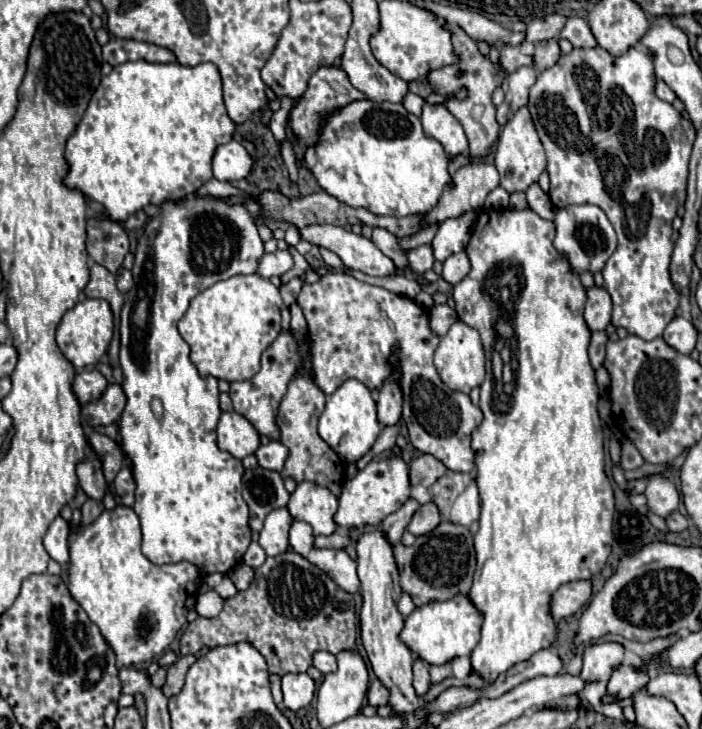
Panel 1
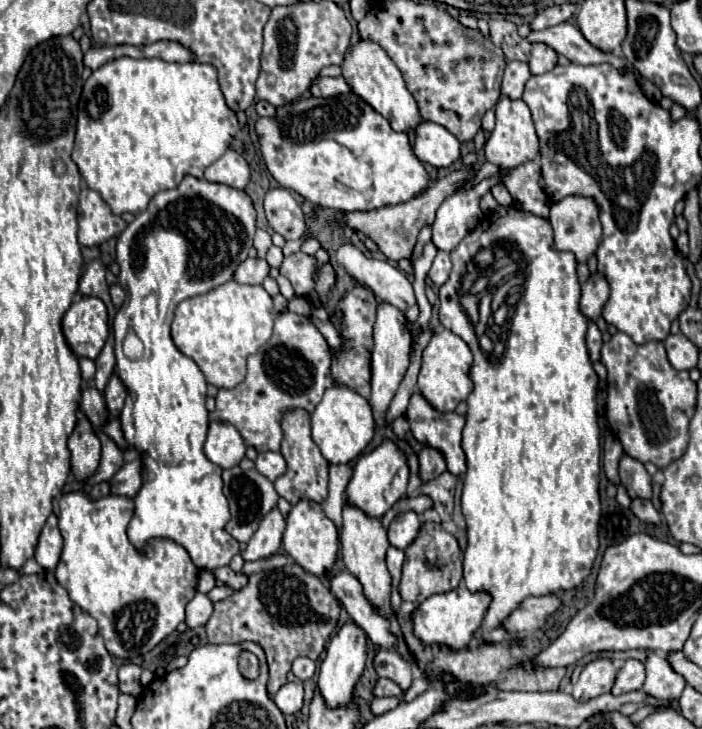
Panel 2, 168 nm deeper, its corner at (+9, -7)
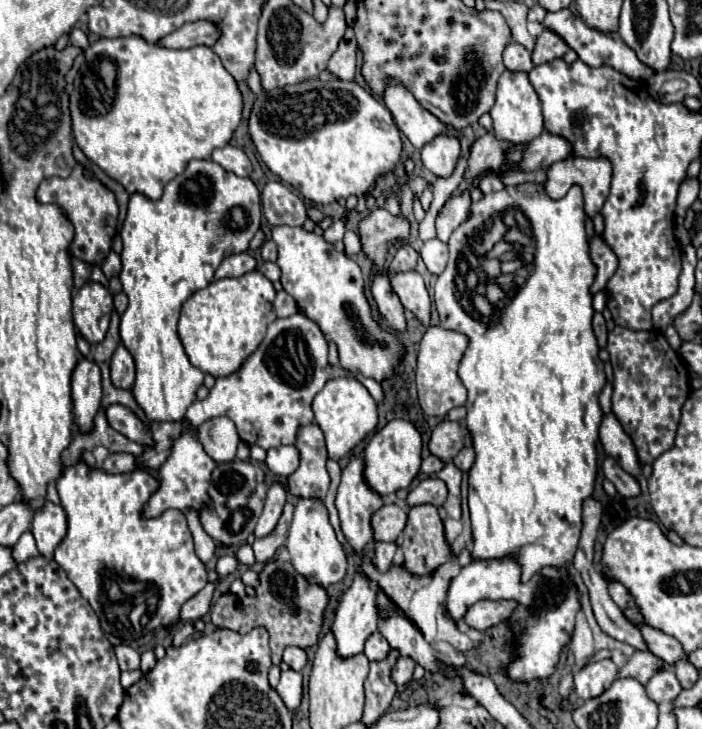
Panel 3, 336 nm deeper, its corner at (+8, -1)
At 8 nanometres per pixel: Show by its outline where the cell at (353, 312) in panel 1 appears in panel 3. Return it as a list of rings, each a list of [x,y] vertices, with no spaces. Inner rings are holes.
[[[472,448],[460,450],[458,456],[454,456],[452,462],[454,462],[454,466],[460,468],[462,472],[468,472],[468,470],[472,468],[472,464],[474,464],[474,450],[472,450]]]

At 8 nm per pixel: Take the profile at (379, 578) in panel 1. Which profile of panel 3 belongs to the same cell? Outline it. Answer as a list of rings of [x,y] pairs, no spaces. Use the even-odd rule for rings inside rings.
[[[352,456],[350,462],[346,464],[346,468],[342,470],[342,482],[338,488],[338,496],[336,496],[336,508],[340,514],[340,522],[342,522],[342,532],[348,538],[352,550],[356,556],[360,554],[368,554],[368,558],[374,556],[372,546],[372,526],[370,526],[370,516],[372,512],[376,512],[382,506],[382,496],[372,490],[364,478],[364,460],[362,456]]]

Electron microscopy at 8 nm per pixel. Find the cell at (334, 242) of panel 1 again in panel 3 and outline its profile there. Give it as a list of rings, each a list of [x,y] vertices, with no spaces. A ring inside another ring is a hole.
[[[418,272],[394,274],[390,276],[394,292],[400,296],[400,302],[410,310],[422,326],[430,326],[430,294],[424,292],[424,280]]]

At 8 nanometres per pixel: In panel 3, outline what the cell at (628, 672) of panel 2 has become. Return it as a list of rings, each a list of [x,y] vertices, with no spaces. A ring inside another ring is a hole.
[[[638,650],[630,660],[628,664],[620,670],[618,676],[630,676],[630,678],[636,678],[640,684],[648,684],[648,680],[660,672],[660,670],[672,670],[670,664],[666,664],[664,660],[660,660],[658,656],[654,656],[652,652],[642,652]]]

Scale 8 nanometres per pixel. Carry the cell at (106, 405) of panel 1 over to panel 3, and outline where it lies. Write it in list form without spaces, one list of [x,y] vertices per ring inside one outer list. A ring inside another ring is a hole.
[[[120,344],[112,356],[112,382],[114,386],[120,388],[132,388],[134,380],[136,380],[136,366],[134,366],[134,358],[132,354],[126,350],[124,344]]]

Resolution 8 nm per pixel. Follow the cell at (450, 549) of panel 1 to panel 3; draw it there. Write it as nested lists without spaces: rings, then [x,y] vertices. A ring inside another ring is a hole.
[[[420,504],[410,508],[400,548],[404,552],[404,568],[412,574],[430,574],[448,560],[450,546],[436,506]]]

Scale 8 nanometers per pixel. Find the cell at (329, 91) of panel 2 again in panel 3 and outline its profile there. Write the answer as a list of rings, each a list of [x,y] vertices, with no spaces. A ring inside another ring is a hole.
[[[346,28],[338,50],[332,54],[330,62],[328,62],[328,70],[332,74],[336,74],[340,80],[352,80],[354,72],[356,72],[356,38],[354,38],[354,30]]]

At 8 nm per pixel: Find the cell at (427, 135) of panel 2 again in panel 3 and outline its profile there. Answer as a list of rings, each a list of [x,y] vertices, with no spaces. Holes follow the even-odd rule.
[[[440,136],[422,148],[424,166],[438,178],[452,176],[458,158],[460,158],[460,142],[456,138]]]

